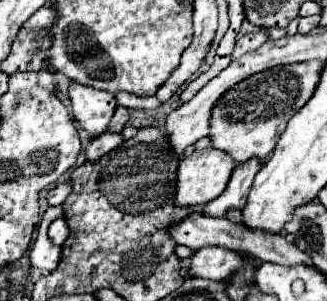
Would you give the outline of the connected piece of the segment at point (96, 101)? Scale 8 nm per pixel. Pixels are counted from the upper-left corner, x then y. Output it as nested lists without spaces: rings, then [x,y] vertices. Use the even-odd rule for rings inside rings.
[[[71,84],[69,98],[73,106],[73,116],[85,132],[95,138],[107,130],[109,120],[117,108],[113,94],[81,84]]]

